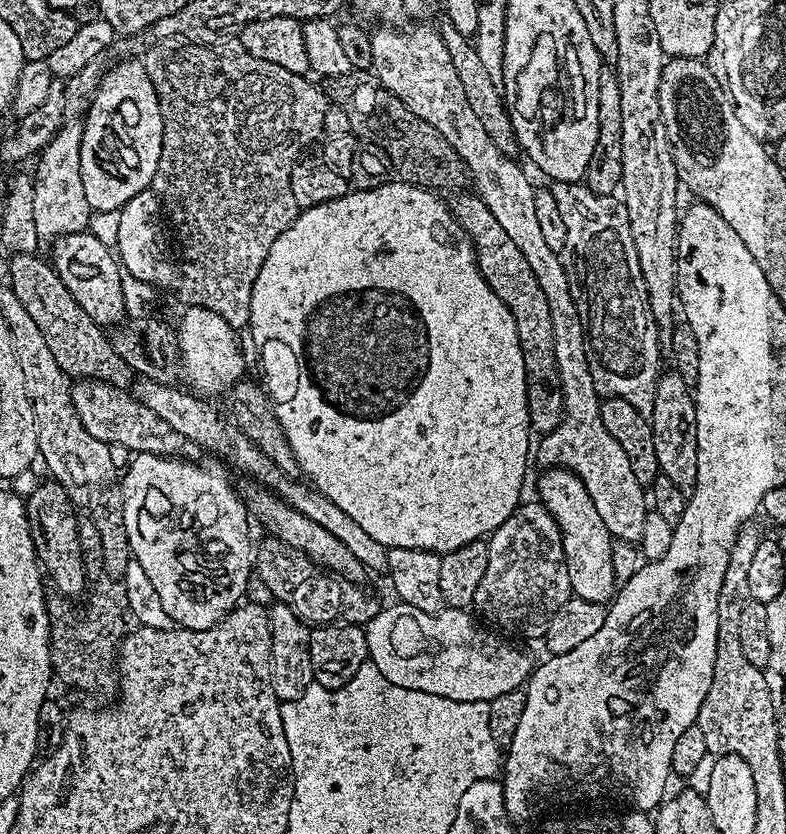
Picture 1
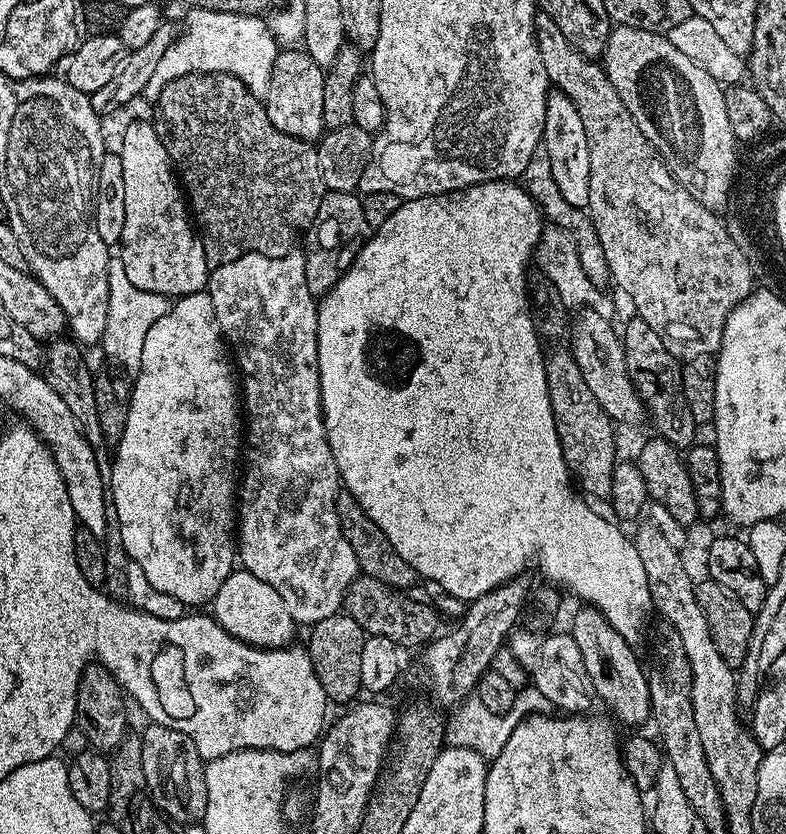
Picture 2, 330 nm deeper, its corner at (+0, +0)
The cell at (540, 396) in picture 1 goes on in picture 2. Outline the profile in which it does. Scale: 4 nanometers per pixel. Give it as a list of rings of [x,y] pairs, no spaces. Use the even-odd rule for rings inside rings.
[[[549,351],[544,365],[550,390],[550,406],[554,410],[554,426],[558,430],[568,471],[572,473],[575,483],[589,497],[608,498],[611,494],[612,472],[618,461],[615,432],[617,429],[614,422],[606,414],[606,410],[602,410],[590,386],[586,386],[586,378],[582,378],[582,370],[578,370],[578,362],[573,358],[571,351]]]

